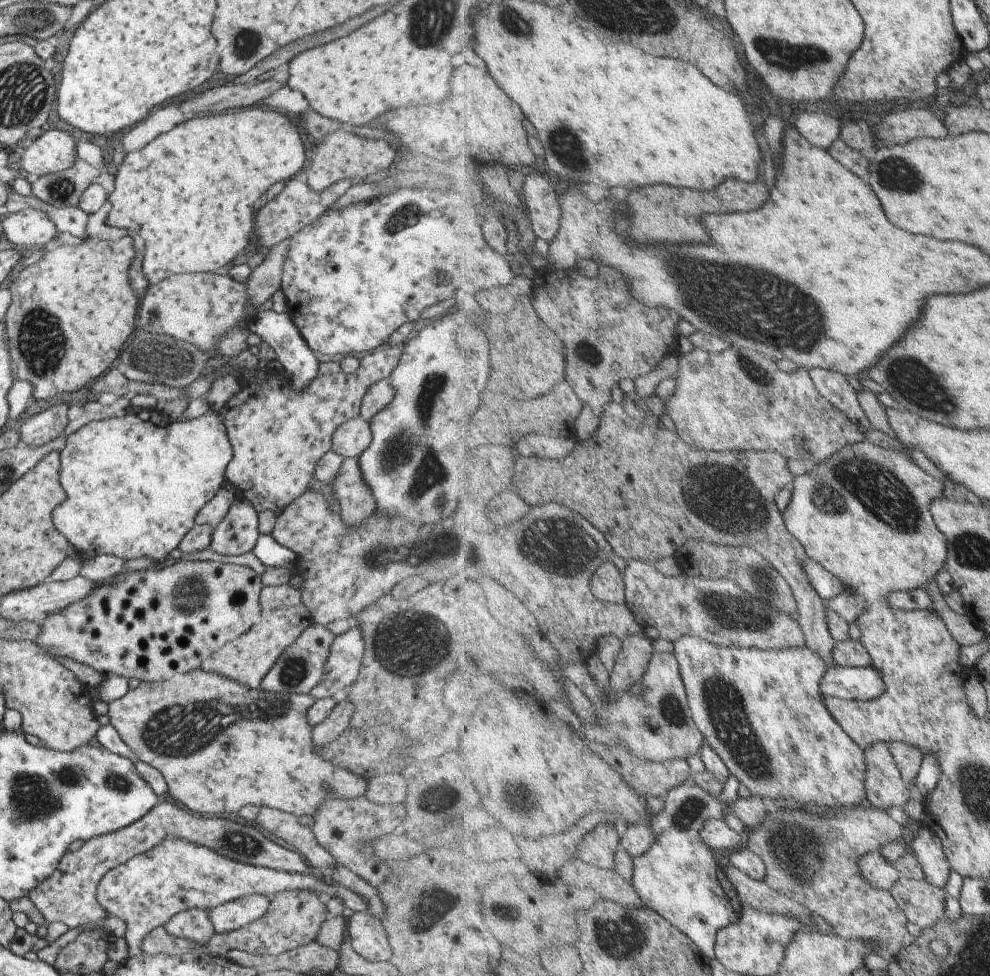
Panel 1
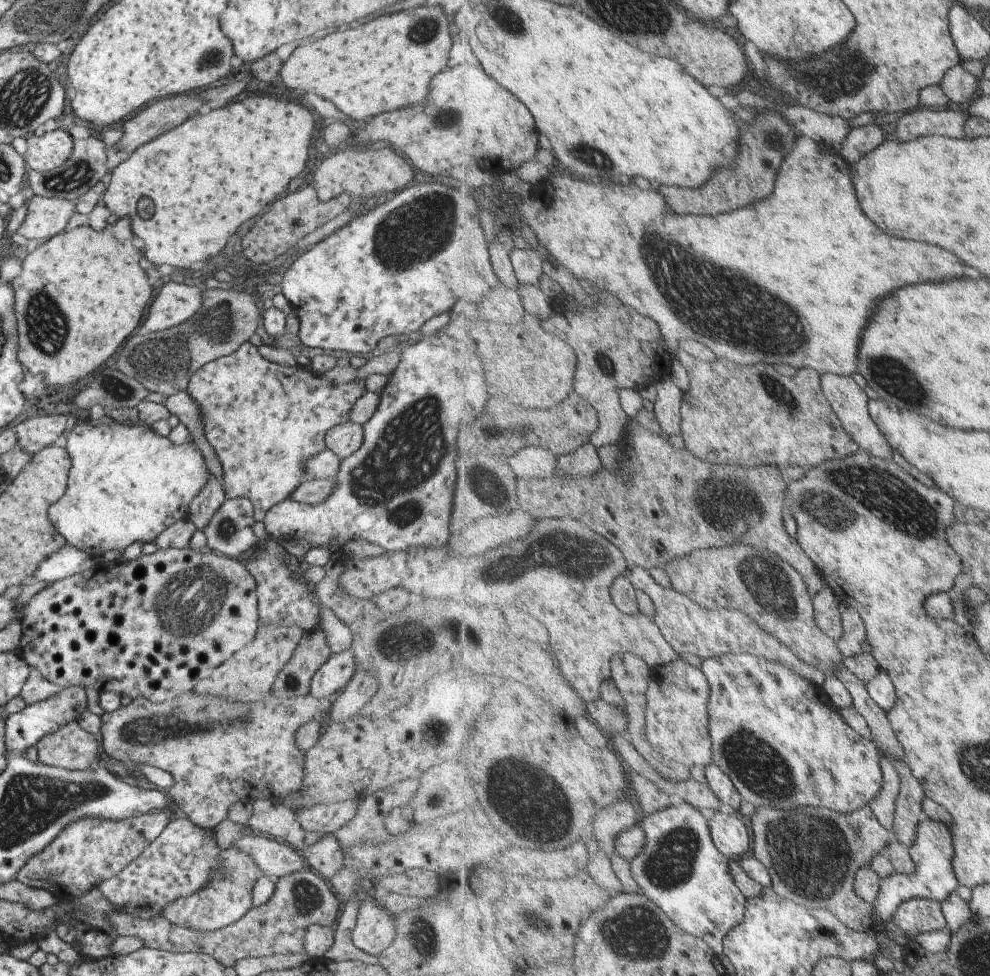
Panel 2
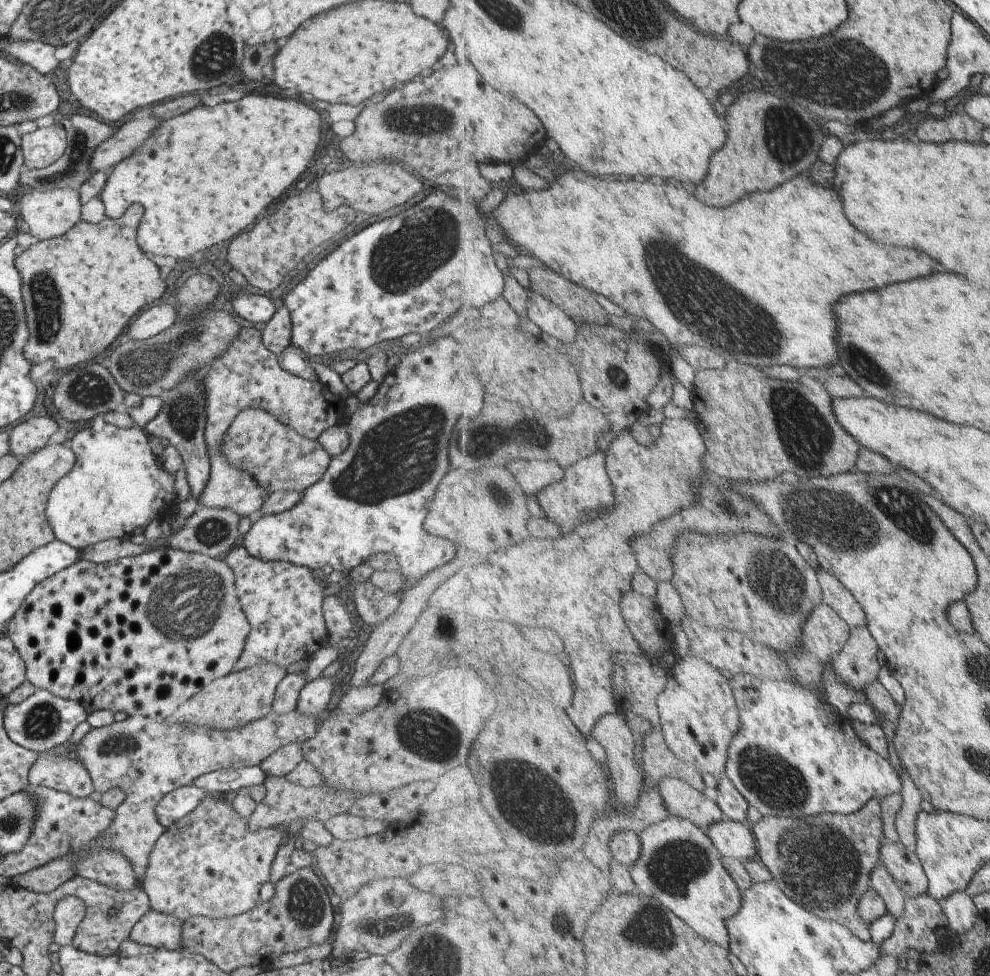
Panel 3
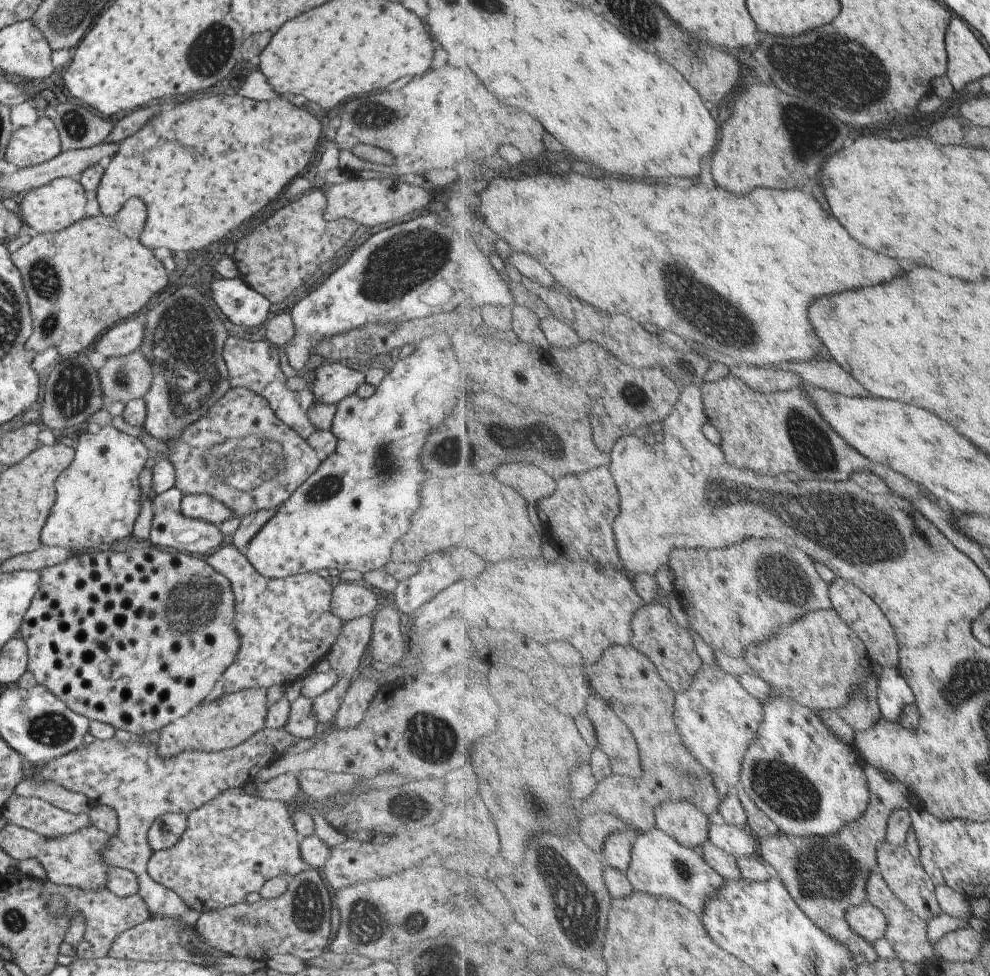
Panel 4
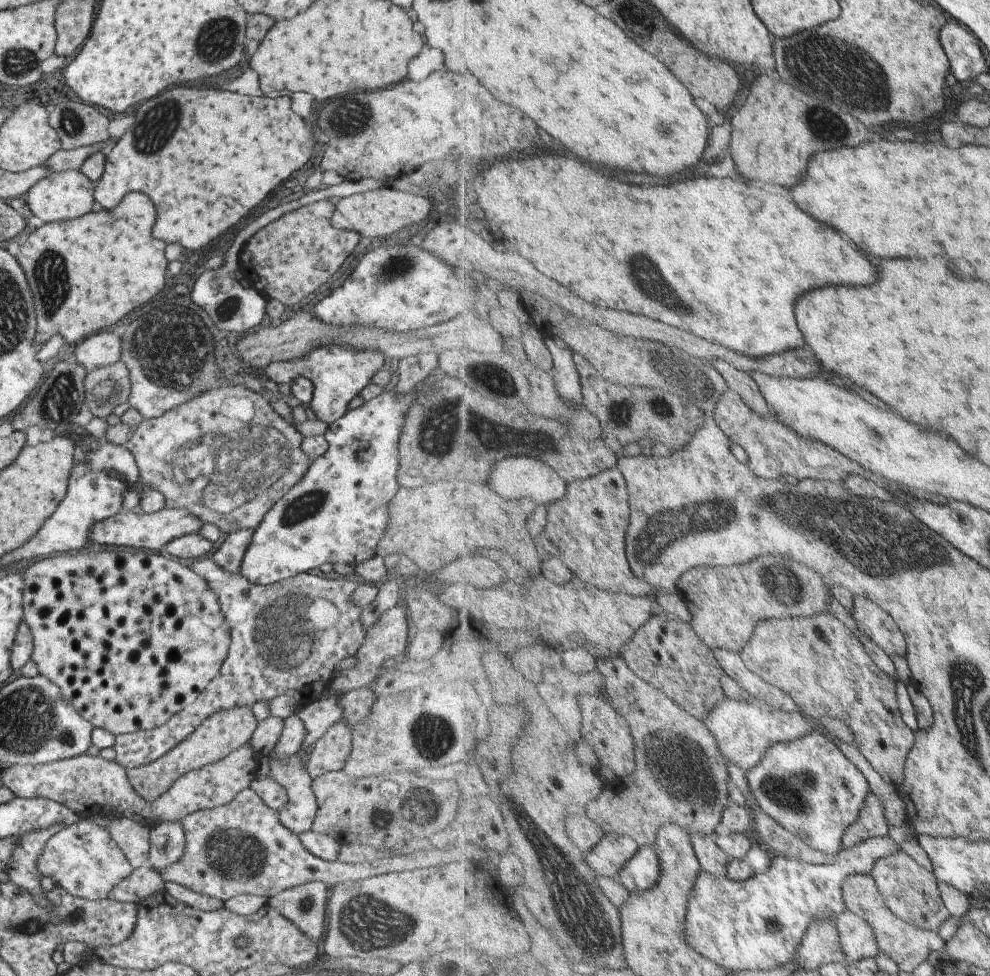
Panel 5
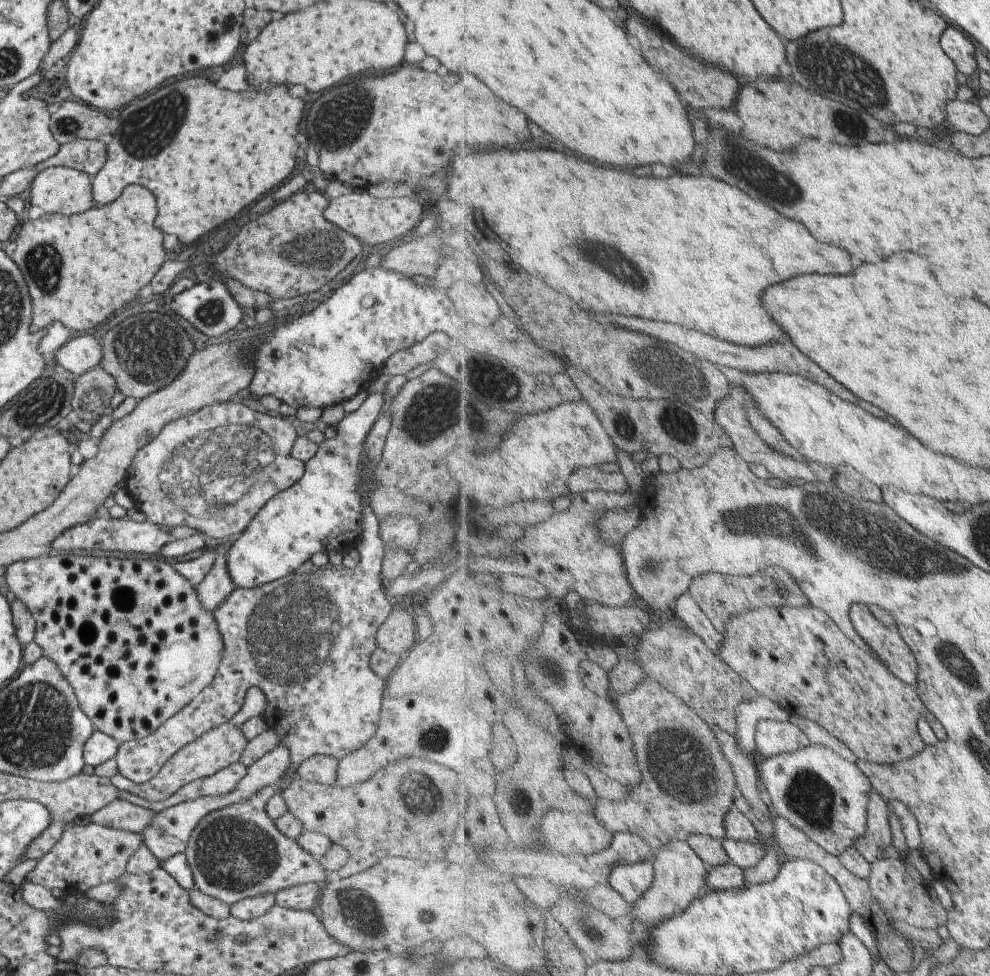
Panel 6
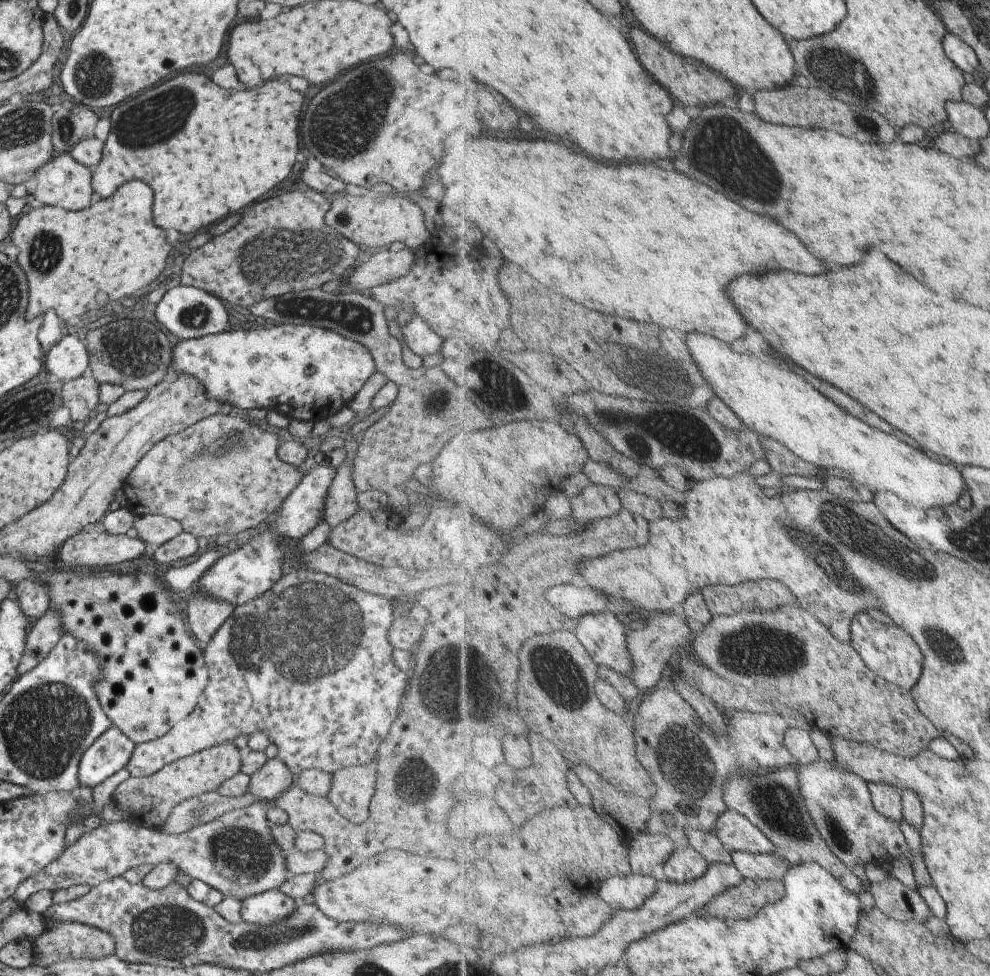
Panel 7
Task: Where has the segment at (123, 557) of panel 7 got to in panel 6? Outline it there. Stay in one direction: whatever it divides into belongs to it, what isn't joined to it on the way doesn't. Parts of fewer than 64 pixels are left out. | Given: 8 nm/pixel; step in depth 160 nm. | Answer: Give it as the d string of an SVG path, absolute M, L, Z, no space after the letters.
M126 516L122 519L91 519L82 525L75 525L56 536L48 554L64 553L73 550L107 550L107 552L137 552L137 554L157 554L158 550L170 540L168 530L148 520L135 522Z

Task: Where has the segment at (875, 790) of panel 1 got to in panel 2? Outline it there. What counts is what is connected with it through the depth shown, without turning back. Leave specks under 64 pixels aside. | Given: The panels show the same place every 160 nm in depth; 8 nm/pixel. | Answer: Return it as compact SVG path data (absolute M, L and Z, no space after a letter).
M887 755L882 756L884 772L884 787L877 798L869 804L874 809L881 823L893 833L896 804L902 790L902 777L899 776L892 760Z

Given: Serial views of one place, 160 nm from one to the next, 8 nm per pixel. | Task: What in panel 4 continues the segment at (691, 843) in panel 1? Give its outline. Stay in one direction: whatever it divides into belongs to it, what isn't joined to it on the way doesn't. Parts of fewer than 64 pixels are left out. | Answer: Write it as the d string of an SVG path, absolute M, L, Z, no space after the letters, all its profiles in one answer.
M657 828L645 835L635 835L633 841L632 861L626 875L634 890L678 900L702 916L706 902L725 883L725 879L707 864L702 850L690 849Z

